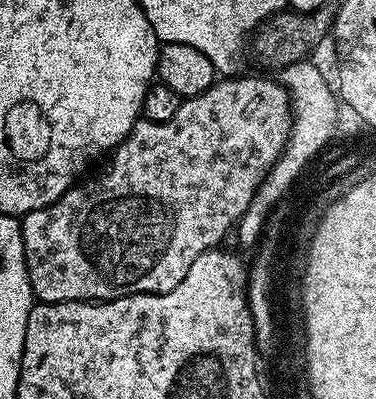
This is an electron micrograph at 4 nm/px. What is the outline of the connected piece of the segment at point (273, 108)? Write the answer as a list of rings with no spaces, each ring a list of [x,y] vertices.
[[[237,74],[232,78],[218,79],[203,94],[182,99],[175,116],[169,121],[155,122],[144,118],[138,120],[137,125],[127,134],[125,141],[113,149],[111,153],[113,161],[98,180],[93,180],[90,184],[78,183],[68,188],[55,203],[47,204],[44,208],[20,217],[27,274],[33,287],[34,297],[40,303],[54,304],[72,300],[96,302],[144,292],[175,290],[175,286],[179,286],[179,282],[187,278],[187,270],[191,270],[191,262],[195,262],[199,254],[210,252],[212,248],[218,247],[222,243],[220,240],[228,232],[230,235],[234,231],[241,215],[251,206],[257,187],[265,181],[265,173],[284,153],[285,146],[289,142],[289,134],[293,130],[293,103],[289,100],[289,89],[276,79],[264,80],[261,76],[245,75]]]

